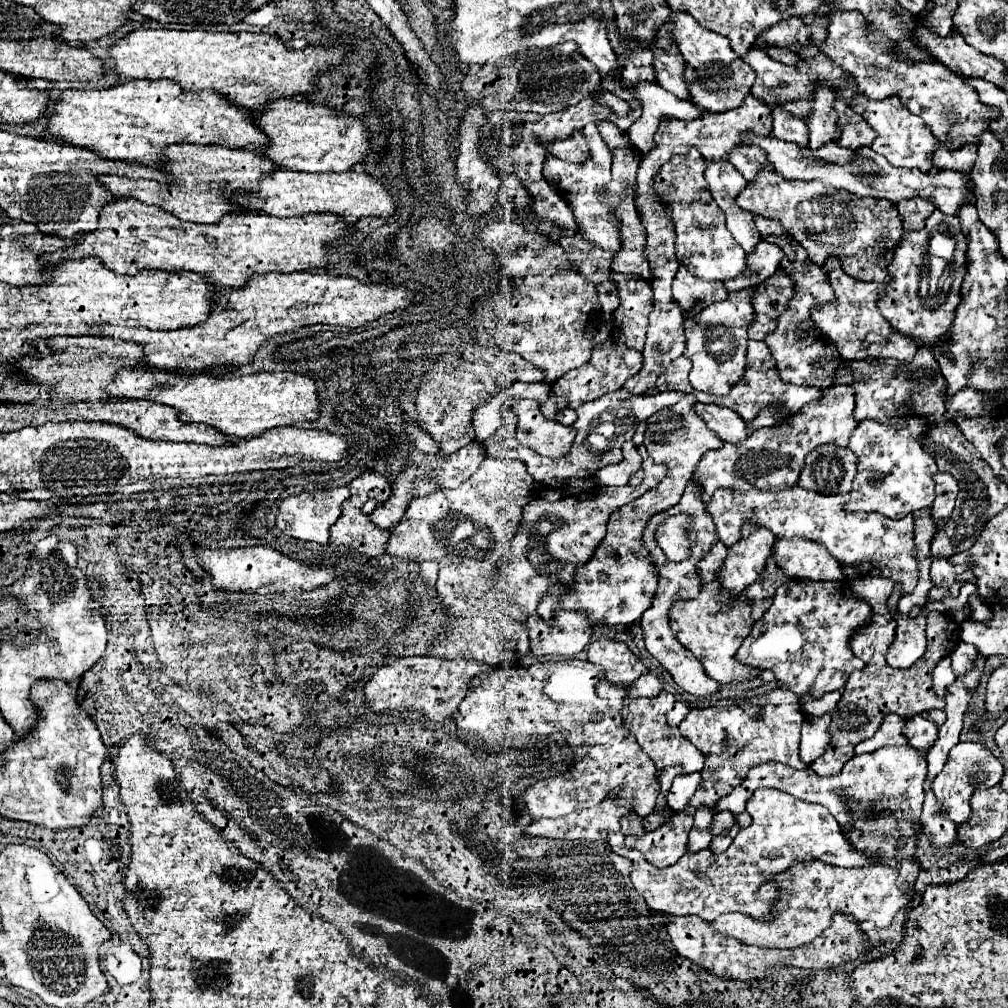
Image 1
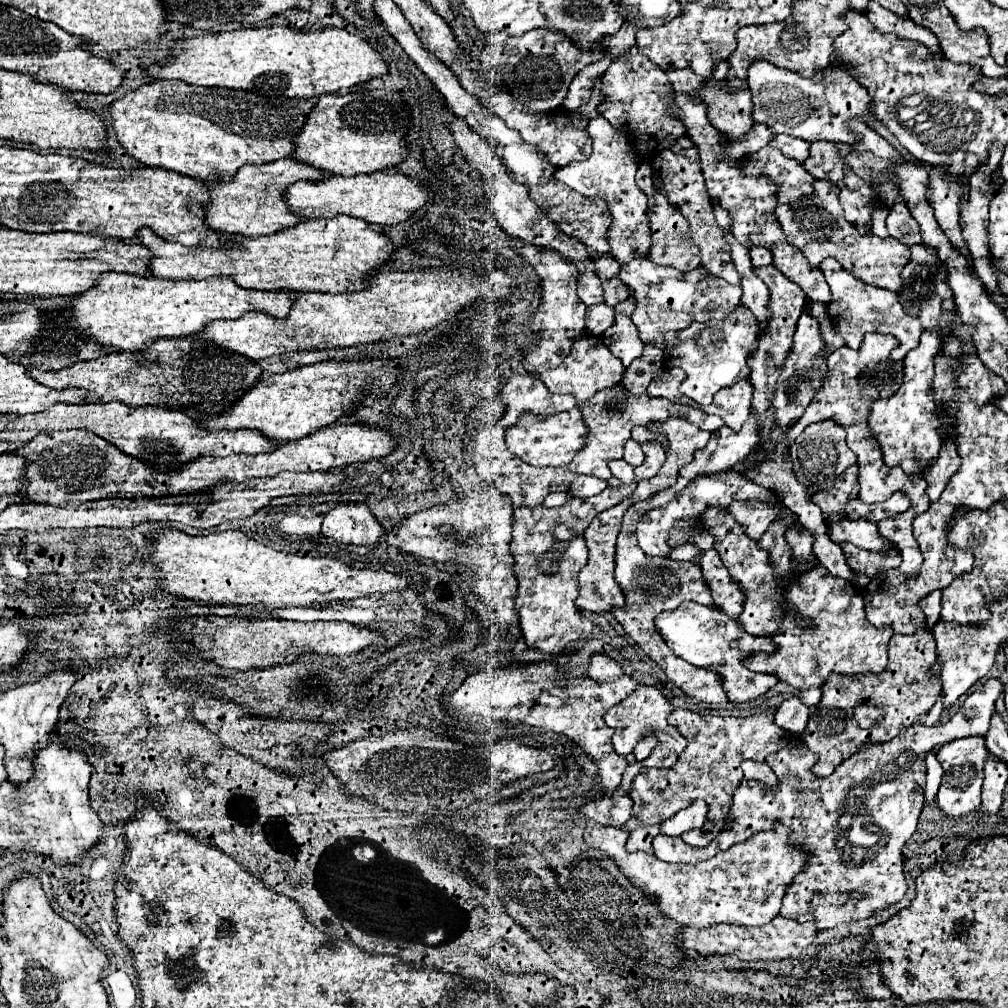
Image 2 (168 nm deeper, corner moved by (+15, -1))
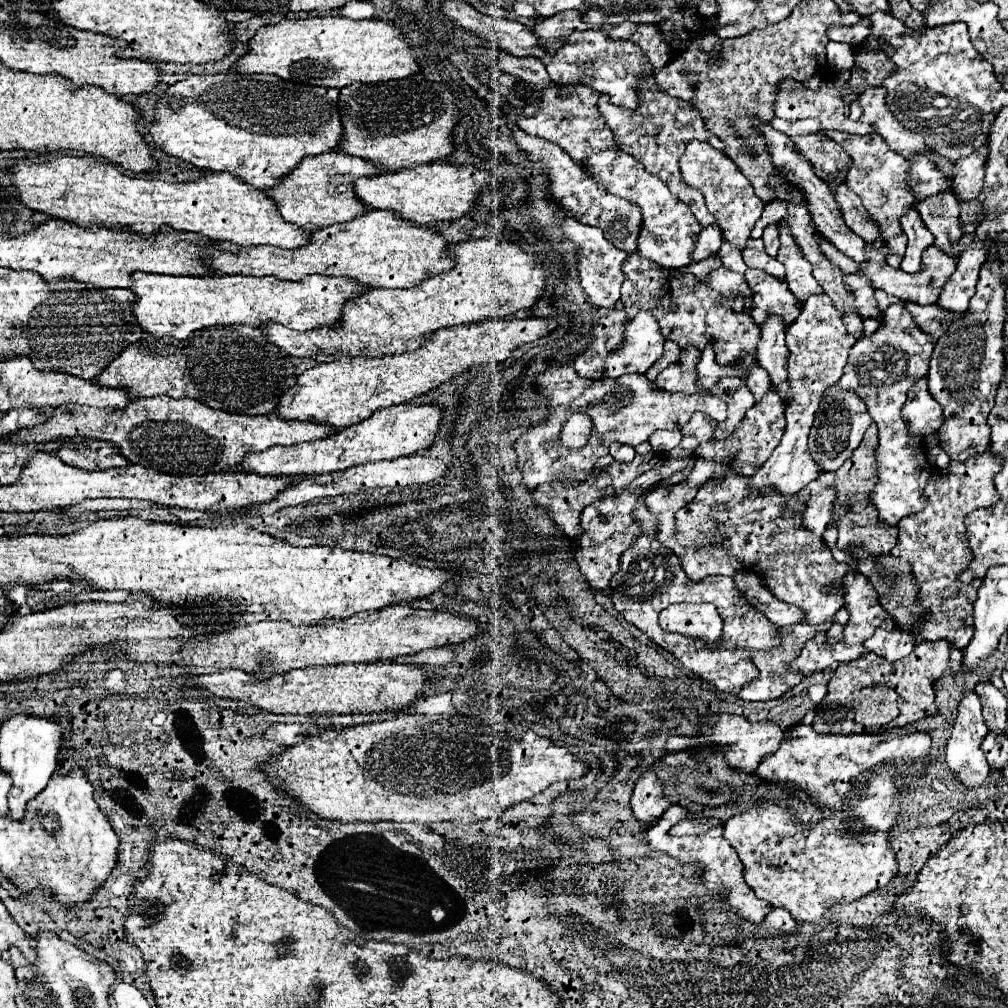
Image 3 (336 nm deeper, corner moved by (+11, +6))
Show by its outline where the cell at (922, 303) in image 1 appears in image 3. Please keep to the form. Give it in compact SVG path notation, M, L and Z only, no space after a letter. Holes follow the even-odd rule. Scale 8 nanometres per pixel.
M986 450L982 456L972 456L966 462L950 462L940 473L934 471L924 496L928 500L926 508L906 516L898 524L898 544L892 548L892 556L904 558L912 564L914 578L920 586L920 602L930 608L922 628L916 628L926 640L948 640L954 648L964 650L968 640L972 640L972 604L976 602L980 580L972 584L960 584L958 576L972 562L972 550L968 548L964 516L982 506L992 506L998 496L994 488L994 476L1000 472L1000 456ZM904 530L908 536L904 536Z

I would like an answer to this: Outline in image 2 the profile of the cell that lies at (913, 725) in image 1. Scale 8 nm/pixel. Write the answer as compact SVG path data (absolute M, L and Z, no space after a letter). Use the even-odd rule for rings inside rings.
M998 677L988 679L978 691L974 691L972 695L966 697L966 701L962 703L962 709L958 709L958 713L948 723L934 725L934 727L916 723L916 725L900 731L894 739L878 743L866 751L852 755L850 759L840 763L834 769L834 773L826 779L814 777L814 773L810 769L816 763L816 755L806 749L804 741L800 741L798 737L792 737L790 743L782 751L778 751L766 759L766 763L772 767L772 771L778 777L780 785L776 789L764 789L764 787L760 787L760 783L750 781L750 779L742 779L742 783L736 787L736 791L732 795L732 809L730 809L732 825L728 827L728 831L720 833L708 847L692 847L692 845L686 845L680 837L658 835L652 843L654 853L658 859L668 861L668 863L700 863L704 859L710 859L718 851L726 851L734 843L746 841L756 831L770 829L774 825L774 821L780 821L792 829L792 841L806 843L808 851L810 851L808 865L804 867L804 871L800 871L794 877L794 881L790 883L788 893L782 901L782 911L780 911L782 917L796 919L800 923L816 921L818 929L832 929L842 923L862 921L862 919L870 917L874 911L892 907L906 897L906 889L908 889L906 879L904 879L904 847L908 845L910 837L914 835L920 813L922 813L922 795L914 793L912 787L924 783L924 753L936 745L944 745L944 743L950 743L960 737L986 735L986 731L990 727L990 719L994 715L994 703L1000 697L1002 689L1004 689L1004 685ZM848 779L852 785L848 785ZM846 833L848 833L848 837L846 837ZM848 891L860 891L862 895L868 895L868 897L860 901L862 903L860 907L858 905L854 907L852 901L846 901ZM818 893L822 893L824 897L820 899Z

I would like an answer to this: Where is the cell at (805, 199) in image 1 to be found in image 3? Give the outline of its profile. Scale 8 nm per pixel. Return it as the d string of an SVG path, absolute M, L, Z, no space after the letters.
M824 238L820 240L820 248L822 252L832 260L836 262L846 274L854 274L854 272L860 272L864 276L868 276L874 284L874 288L882 288L886 290L888 294L892 296L898 296L900 300L910 300L914 304L920 304L920 306L930 306L930 304L936 304L936 300L940 298L940 292L944 288L944 284L948 282L948 276L952 276L952 272L956 270L956 262L954 258L946 256L944 252L940 252L936 246L930 246L924 250L924 256L922 256L922 270L918 274L906 274L902 272L900 268L892 268L886 264L884 260L884 254L882 254L882 244L876 242L874 246L868 244L866 248L866 254L868 254L868 262L862 262L862 264L856 264L854 260L850 260L848 256L844 256L842 252L836 250L834 244L828 244Z

